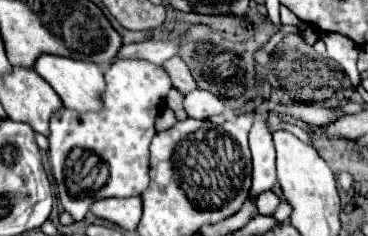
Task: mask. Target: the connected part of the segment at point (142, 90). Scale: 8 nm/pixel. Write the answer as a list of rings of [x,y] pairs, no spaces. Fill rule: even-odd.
[[[116,60],[106,68],[104,78],[104,108],[98,114],[76,114],[62,108],[50,120],[50,166],[58,184],[60,204],[74,220],[82,220],[96,200],[140,196],[148,188],[148,146],[156,134],[154,120],[160,114],[164,98],[172,90],[168,72],[146,60]],[[100,162],[108,166],[108,180],[104,186],[100,186]]]

